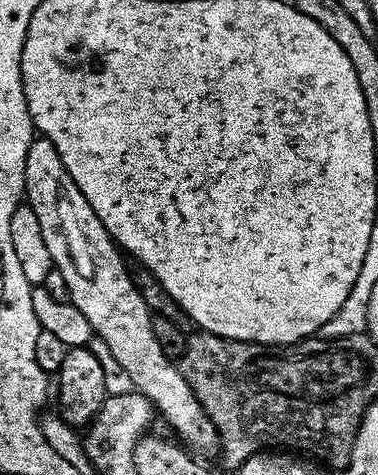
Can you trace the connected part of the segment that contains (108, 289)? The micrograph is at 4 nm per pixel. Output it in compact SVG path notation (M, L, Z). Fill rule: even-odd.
M35 138L32 141L24 178L25 203L36 210L36 219L48 245L48 254L54 260L54 268L64 274L64 282L68 282L71 304L84 314L93 328L93 335L108 344L112 357L127 370L133 387L148 397L157 415L163 416L174 427L179 437L174 436L195 453L215 451L218 432L182 377L179 365L160 350L160 342L156 342L156 334L152 334L152 313L134 285L131 269L126 269L122 261L123 253L110 239L100 218L96 218L92 206L88 206L84 194L80 194L76 182L72 182L50 140Z

